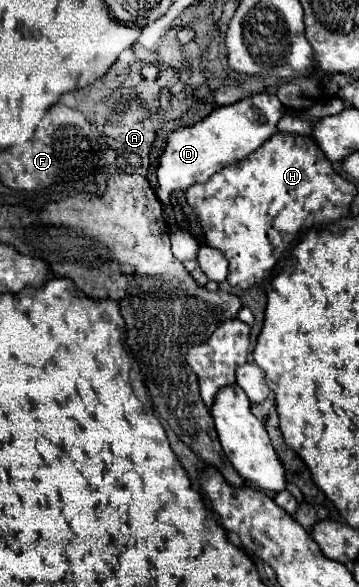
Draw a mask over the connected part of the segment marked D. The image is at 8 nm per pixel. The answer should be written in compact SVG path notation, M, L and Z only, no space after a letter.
M254 94L246 100L238 100L228 106L216 108L210 116L200 120L194 126L178 128L170 134L164 154L160 158L158 174L158 198L160 202L170 202L170 192L186 190L192 184L206 182L212 174L220 172L226 166L232 166L252 154L262 146L272 134L278 132L276 124L286 112L284 104L276 96Z

